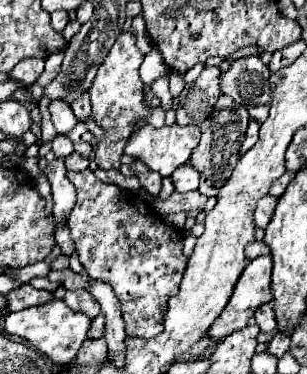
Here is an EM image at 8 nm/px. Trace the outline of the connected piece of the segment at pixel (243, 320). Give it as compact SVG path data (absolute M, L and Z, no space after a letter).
M262 255L248 263L248 267L244 269L242 277L236 283L230 303L208 329L208 337L212 341L220 341L238 329L244 329L254 317L256 309L272 301L270 275L272 275L270 255Z

